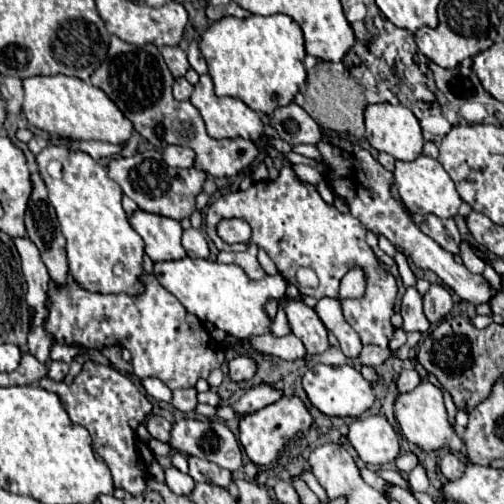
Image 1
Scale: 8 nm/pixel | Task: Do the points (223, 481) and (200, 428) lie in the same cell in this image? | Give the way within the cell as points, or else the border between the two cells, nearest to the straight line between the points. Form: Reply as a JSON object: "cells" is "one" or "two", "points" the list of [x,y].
{"cells":"two","points":[[187,456],[194,455],[201,459],[208,459],[219,465],[219,467],[232,472]]}

